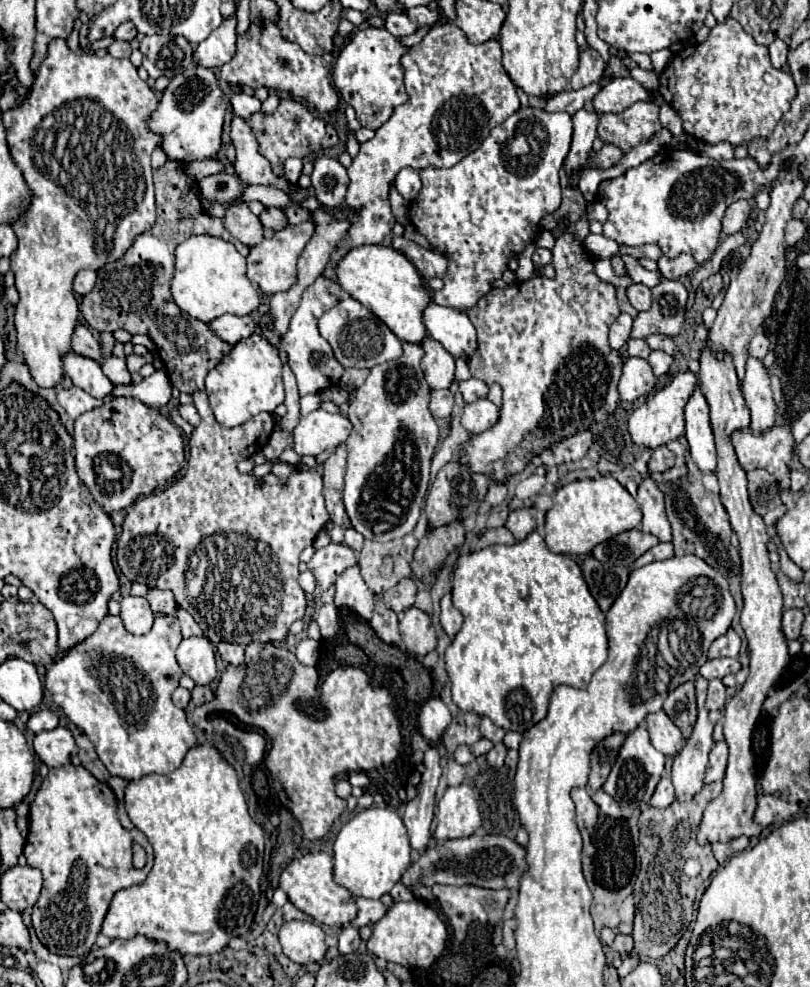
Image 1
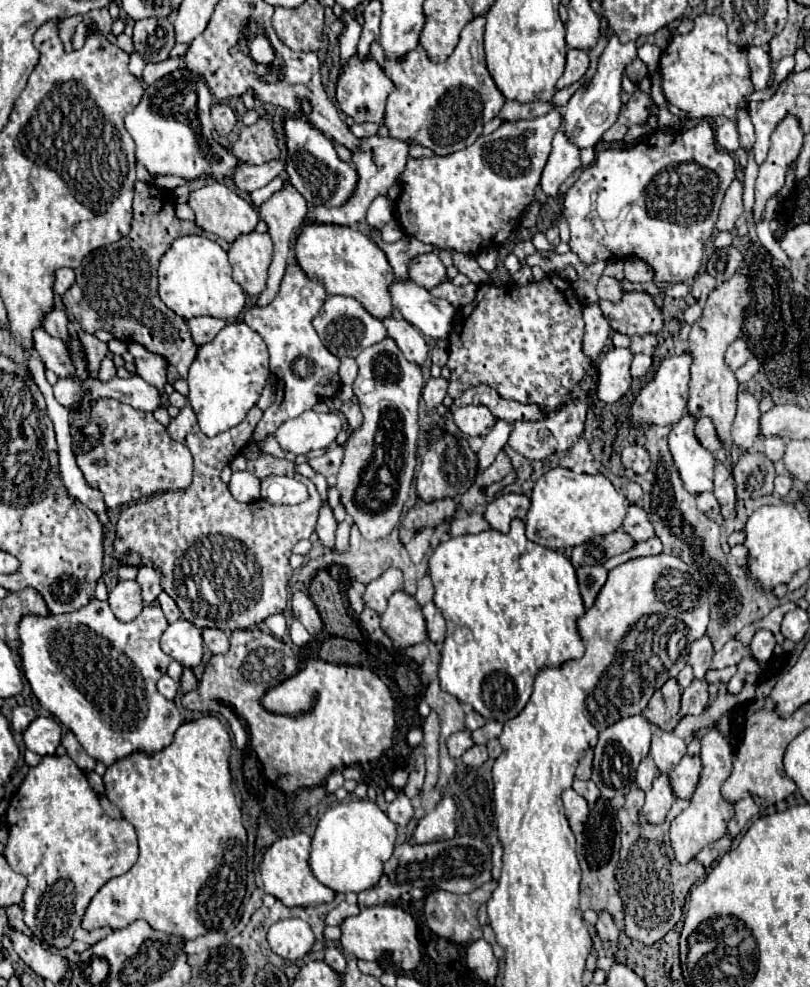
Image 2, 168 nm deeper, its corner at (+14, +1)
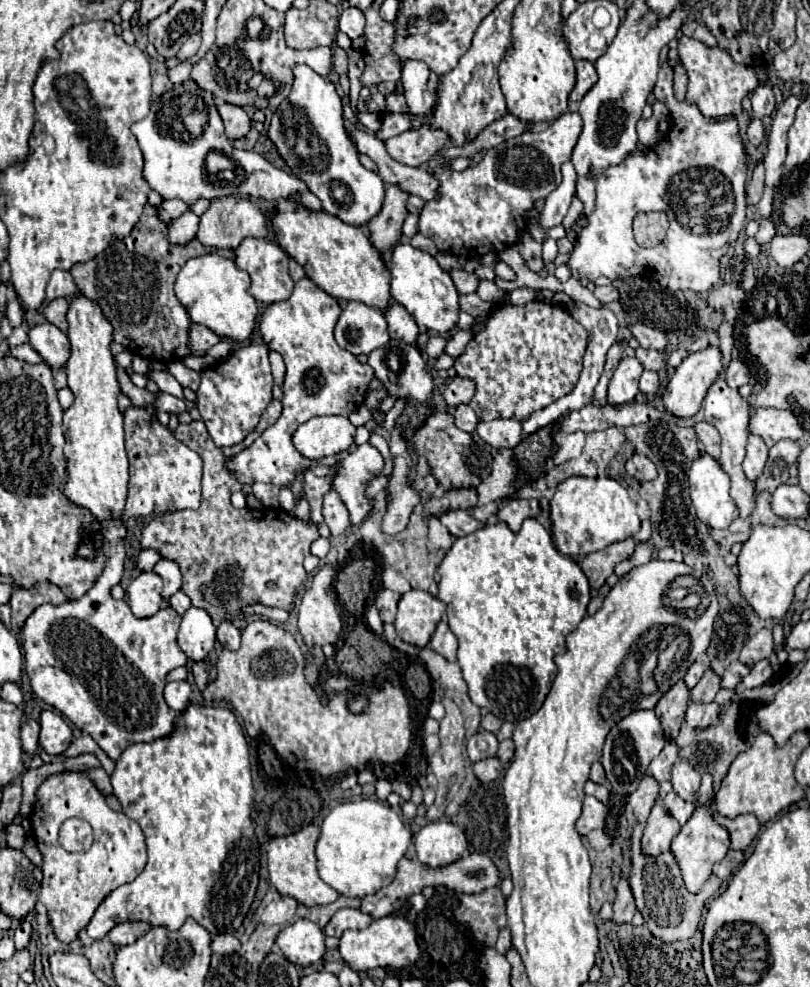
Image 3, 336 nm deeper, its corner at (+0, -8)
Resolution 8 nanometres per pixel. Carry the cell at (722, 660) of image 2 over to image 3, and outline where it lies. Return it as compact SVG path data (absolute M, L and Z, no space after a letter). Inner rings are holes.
M763 628L761 632L757 632L741 650L739 660L747 666L753 666L755 662L769 658L773 654L773 636L769 628Z

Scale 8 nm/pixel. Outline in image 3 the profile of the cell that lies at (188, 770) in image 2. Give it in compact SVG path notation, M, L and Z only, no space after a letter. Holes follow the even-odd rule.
M189 704L181 716L177 718L175 722L175 730L167 736L167 738L157 738L155 742L137 742L137 744L131 744L127 746L127 750L121 754L121 758L117 760L117 766L115 766L115 772L111 774L111 784L113 784L113 794L117 796L119 804L121 804L121 810L123 814L127 814L129 818L133 818L143 834L145 834L145 844L147 844L147 866L143 868L143 872L129 884L123 884L119 888L115 888L101 904L99 908L95 910L91 922L87 924L87 934L93 938L93 940L101 940L107 936L107 932L117 926L119 922L127 922L127 920L145 920L153 926L167 926L169 930L179 930L181 924L185 922L185 918L195 918L201 926L205 926L213 936L215 934L233 934L251 902L253 902L253 896L255 896L255 890L257 890L257 882L259 882L259 844L257 844L257 838L253 834L253 822L251 822L251 808L253 808L253 796L255 796L255 790L253 790L253 780L251 780L251 770L249 770L249 748L247 748L247 740L243 736L243 728L239 726L235 714L227 708L213 708L213 706L199 706L199 704Z

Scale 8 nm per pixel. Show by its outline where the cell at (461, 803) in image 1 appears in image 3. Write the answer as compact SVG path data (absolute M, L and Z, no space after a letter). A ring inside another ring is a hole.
M439 820L419 830L415 836L415 850L421 864L429 868L443 868L461 858L467 850L467 838L449 820Z

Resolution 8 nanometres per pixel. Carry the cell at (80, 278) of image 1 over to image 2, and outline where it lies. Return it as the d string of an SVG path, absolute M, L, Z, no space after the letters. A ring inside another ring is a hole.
M59 269L57 273L55 273L55 293L59 293L59 295L63 295L71 285L73 285L73 281L75 281L75 271L73 269Z

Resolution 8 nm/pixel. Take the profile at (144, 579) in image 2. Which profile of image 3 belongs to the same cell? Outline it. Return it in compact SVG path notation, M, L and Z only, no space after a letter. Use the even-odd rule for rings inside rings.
M161 558L153 570L163 578L163 598L169 598L181 588L181 572L179 572L177 562Z

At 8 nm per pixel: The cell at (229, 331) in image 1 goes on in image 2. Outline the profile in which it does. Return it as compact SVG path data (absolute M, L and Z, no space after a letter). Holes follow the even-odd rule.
M193 317L193 319L189 319L189 329L191 329L193 341L197 345L209 343L225 325L227 325L227 321L217 319L217 317Z

